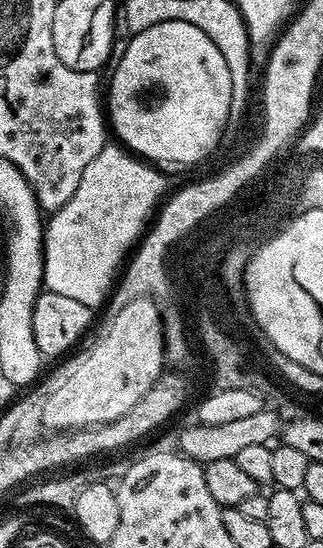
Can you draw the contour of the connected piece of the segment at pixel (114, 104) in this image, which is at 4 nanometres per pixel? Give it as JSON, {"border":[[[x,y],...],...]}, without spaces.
{"border":[[[162,21],[162,25],[150,25],[150,29],[133,35],[118,67],[110,72],[110,78],[112,84],[106,87],[106,115],[111,130],[112,127],[116,130],[121,139],[117,140],[129,152],[153,164],[196,163],[219,145],[220,134],[229,126],[230,68],[226,66],[226,57],[218,53],[218,45],[214,45],[198,25],[186,21]]]}

